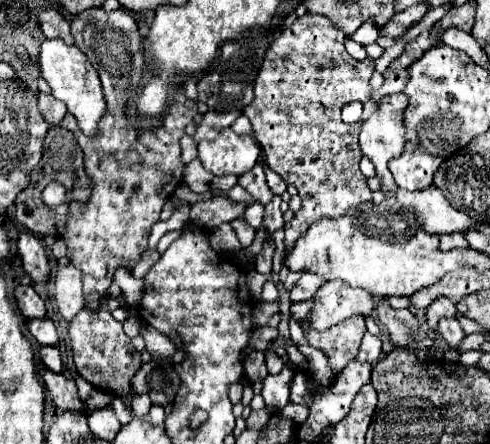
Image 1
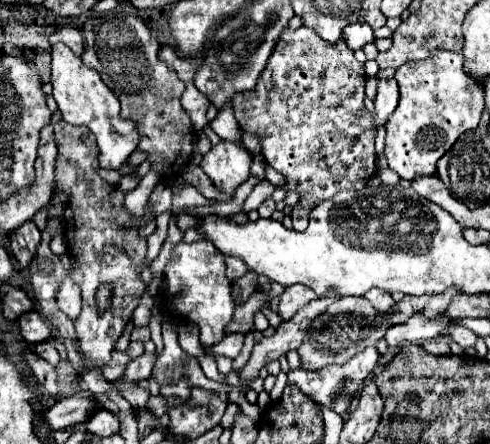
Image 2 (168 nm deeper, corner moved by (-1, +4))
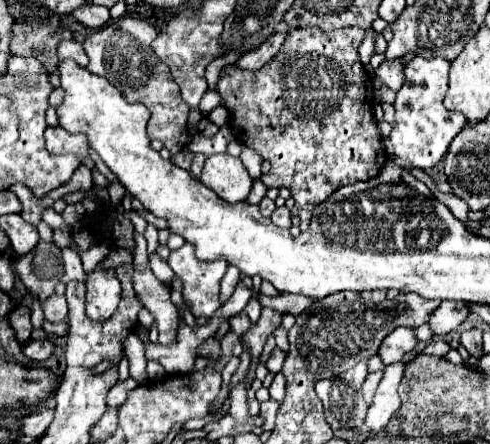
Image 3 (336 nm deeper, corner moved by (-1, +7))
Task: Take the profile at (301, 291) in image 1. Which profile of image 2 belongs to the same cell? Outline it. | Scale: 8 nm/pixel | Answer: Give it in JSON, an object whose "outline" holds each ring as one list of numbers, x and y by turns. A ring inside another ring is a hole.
{"outline":[[295,284,293,288,285,288,285,292,279,298,279,304,277,304,277,310,275,312,277,312,277,316,281,320,289,320,291,316,295,316,295,312,301,306,305,306,311,300,317,300,317,298,319,296,311,288,305,288,301,284]]}

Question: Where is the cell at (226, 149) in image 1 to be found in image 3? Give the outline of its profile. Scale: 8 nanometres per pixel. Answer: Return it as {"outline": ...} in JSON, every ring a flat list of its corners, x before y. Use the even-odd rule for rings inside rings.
{"outline":[[229,153,207,157,199,179,205,187,213,189,227,203,245,201,253,185,253,179,249,177,241,159,231,157]]}

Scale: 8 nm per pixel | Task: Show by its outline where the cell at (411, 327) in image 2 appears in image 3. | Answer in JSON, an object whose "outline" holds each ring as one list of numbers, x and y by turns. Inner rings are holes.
{"outline":[[395,329,393,333,389,333,385,337,385,341,381,343,379,349,379,357,383,359,385,365,389,363,397,363,403,359,405,353,409,353,411,349,415,349,417,345,417,337,415,337,415,329]]}

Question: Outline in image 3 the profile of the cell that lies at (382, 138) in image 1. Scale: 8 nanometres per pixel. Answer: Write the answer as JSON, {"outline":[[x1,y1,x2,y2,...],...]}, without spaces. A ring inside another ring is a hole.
{"outline":[[401,59,395,61,383,61,377,69,375,75,381,79,383,85,387,85,391,91,397,91,403,85,403,63]]}

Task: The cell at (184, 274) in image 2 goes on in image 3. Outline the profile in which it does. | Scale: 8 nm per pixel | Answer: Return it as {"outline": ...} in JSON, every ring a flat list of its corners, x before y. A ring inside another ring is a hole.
{"outline":[[185,243,181,249,171,251,167,263,183,283,183,297,189,311,195,317,211,319,213,313,221,307,219,283,227,271,227,261,199,261,195,257,193,245]]}

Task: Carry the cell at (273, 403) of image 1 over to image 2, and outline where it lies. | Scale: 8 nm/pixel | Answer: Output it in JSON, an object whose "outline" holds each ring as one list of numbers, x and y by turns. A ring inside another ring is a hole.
{"outline":[[365,348,363,352,359,352,357,356,353,356,347,364,343,366,329,366,329,368,323,368,323,370,291,370,287,376,289,376,289,382,291,384,297,384,301,388,303,394,311,396,317,404,329,408,329,410,337,410,337,406,331,406,339,396,343,396,343,406,339,406,339,414,341,416,347,416,349,412,349,406,351,406,351,400,355,396,355,392,359,390,359,386,371,376,373,368,377,366,379,362,379,354,375,348]]}

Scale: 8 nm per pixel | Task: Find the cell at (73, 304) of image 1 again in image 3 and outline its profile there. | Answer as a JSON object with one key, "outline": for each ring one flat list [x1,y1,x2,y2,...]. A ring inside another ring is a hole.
{"outline":[[51,295,47,301,43,301,43,313,51,323,59,323,67,317,69,307,67,307,65,295]]}

